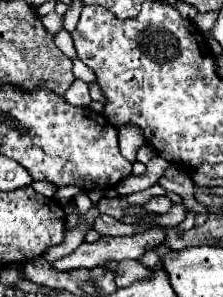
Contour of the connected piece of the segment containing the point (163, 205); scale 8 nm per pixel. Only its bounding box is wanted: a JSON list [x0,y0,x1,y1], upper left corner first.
[144,196,174,214]

